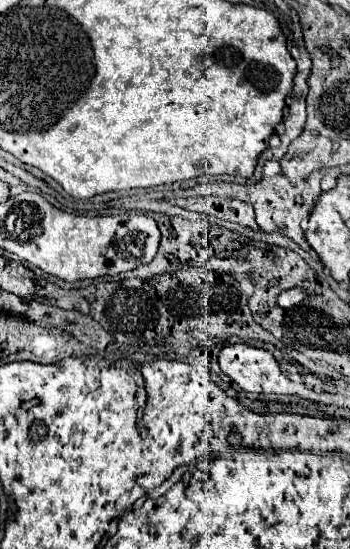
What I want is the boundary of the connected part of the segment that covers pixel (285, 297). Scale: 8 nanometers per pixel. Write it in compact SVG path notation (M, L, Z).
M299 287L285 289L285 291L281 291L281 293L277 295L277 303L279 303L279 307L283 307L283 309L293 307L293 305L297 305L297 303L301 303L301 301L307 301L307 299L311 299L309 291L299 289Z

